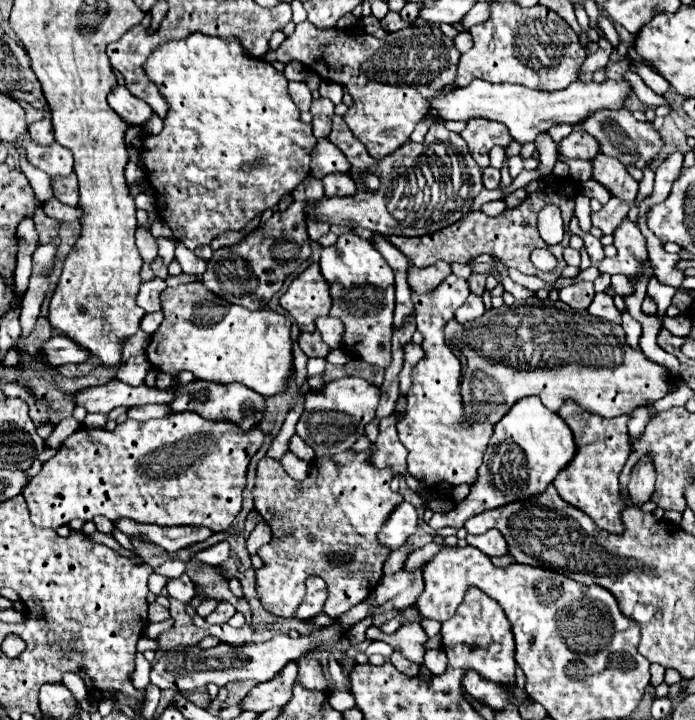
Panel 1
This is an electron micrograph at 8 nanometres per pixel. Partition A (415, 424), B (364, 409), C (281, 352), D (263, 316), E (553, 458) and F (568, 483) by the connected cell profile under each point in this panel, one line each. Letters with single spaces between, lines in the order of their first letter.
A
B
C D
E
F

